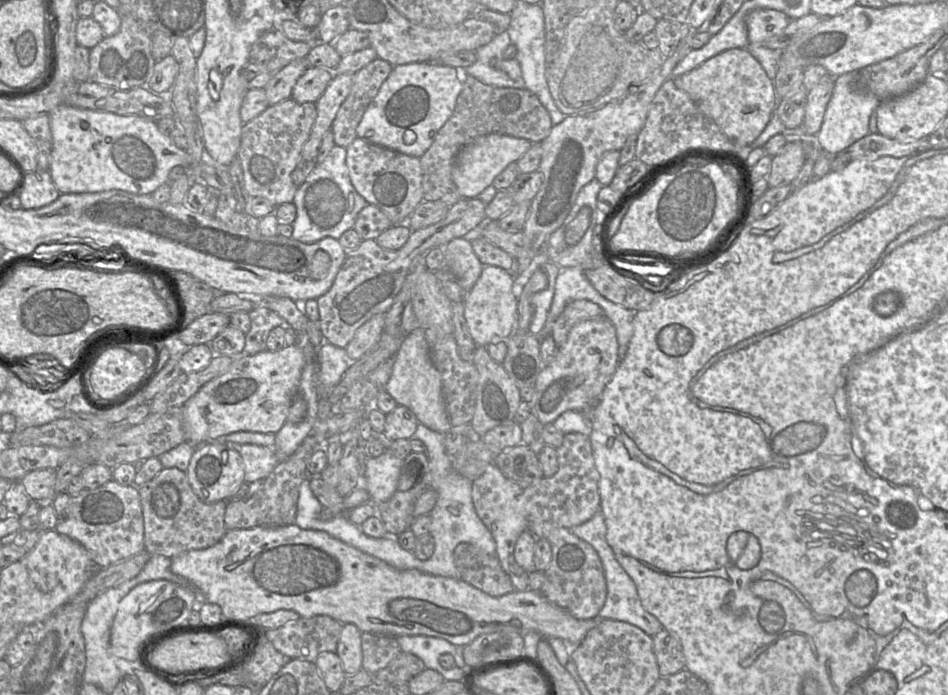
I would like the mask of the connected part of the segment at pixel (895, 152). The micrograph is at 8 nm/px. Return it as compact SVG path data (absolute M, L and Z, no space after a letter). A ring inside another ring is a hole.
M869 133L849 146L845 151L849 153L852 160L873 160L882 156L902 158L925 150L925 145L925 140L902 141L883 136L880 133Z

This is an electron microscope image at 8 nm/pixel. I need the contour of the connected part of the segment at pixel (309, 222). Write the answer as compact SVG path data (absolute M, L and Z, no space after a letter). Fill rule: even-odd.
M335 145L329 152L326 159L316 164L305 182L301 184L294 196L292 203L296 207L297 216L293 222L292 238L303 243L314 243L324 237L339 239L347 230L354 227L358 213L369 203L356 191L349 177L349 170L346 165L346 148Z

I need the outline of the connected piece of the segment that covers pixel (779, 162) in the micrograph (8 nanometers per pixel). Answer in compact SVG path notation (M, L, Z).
M788 139L784 148L772 158L769 174L765 177L769 187L790 185L806 162L806 153L798 139Z

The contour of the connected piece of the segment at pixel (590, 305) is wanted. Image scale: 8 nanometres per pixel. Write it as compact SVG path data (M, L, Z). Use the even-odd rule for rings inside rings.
M575 300L568 303L553 324L551 336L557 347L562 347L570 330L579 322L597 317L605 317L604 310L589 300Z

